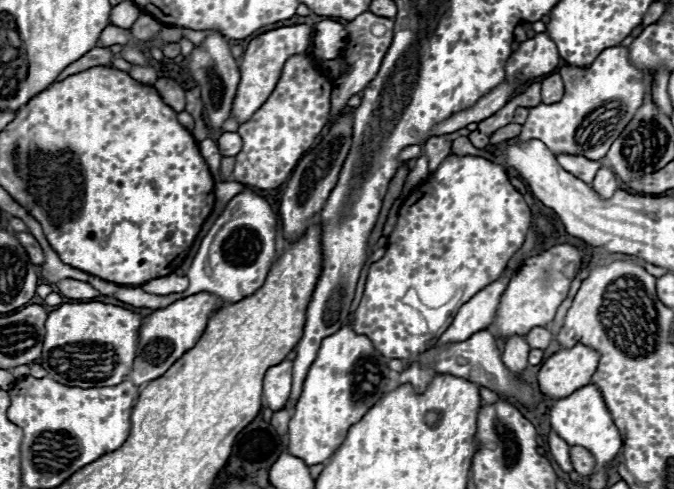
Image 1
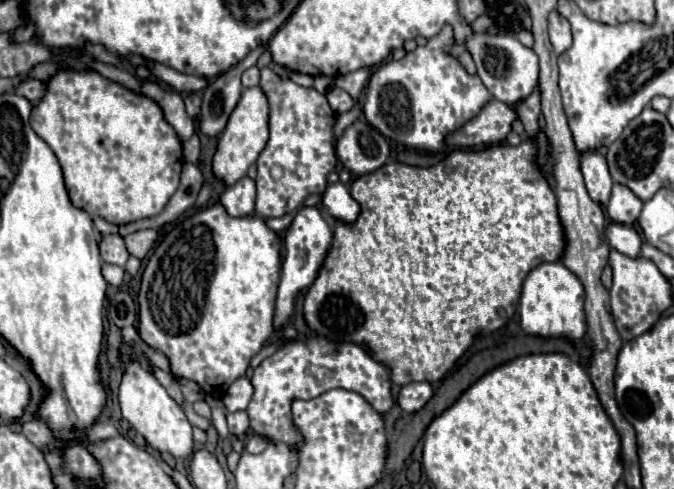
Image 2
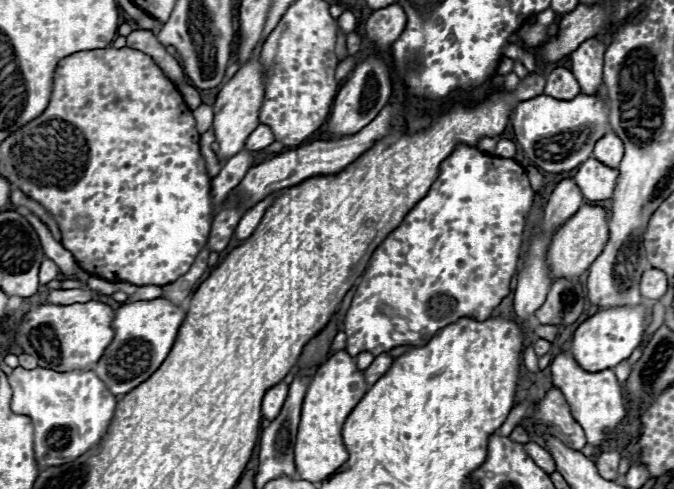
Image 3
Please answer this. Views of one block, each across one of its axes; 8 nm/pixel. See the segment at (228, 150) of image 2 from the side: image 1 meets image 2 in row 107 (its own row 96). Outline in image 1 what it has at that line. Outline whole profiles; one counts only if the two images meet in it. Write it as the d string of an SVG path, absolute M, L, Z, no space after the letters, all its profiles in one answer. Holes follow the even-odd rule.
M298 24L298 26L282 26L276 30L268 30L264 34L260 34L258 38L250 40L244 56L242 56L242 64L240 64L240 72L242 72L242 80L234 98L234 106L232 106L232 116L244 124L264 102L266 98L272 94L272 90L276 88L276 82L280 78L282 66L284 62L294 56L294 54L302 54L308 50L308 38L310 38L312 28L306 24Z

